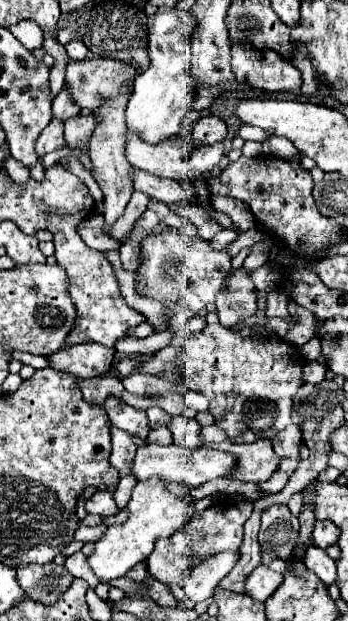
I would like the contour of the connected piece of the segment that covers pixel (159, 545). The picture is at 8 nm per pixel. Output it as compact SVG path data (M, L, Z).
M217 502L201 512L195 512L191 520L187 520L187 524L183 524L183 528L175 532L171 538L157 540L147 558L149 574L168 586L179 602L185 600L185 594L181 590L181 576L209 556L215 556L223 550L237 552L243 540L243 524L251 516L251 512L253 512L253 504L247 504L247 502L239 502L239 504Z

